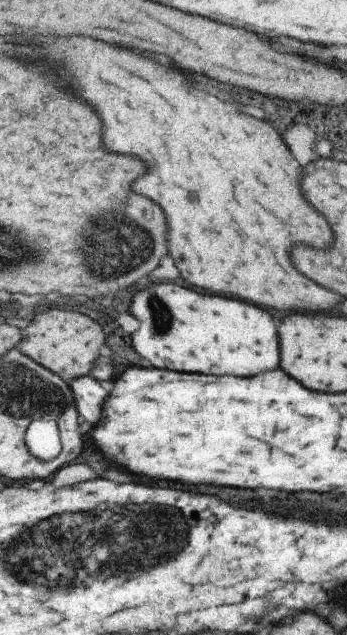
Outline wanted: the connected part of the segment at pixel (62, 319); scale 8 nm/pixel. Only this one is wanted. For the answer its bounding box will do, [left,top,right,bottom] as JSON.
[16,308,104,383]

